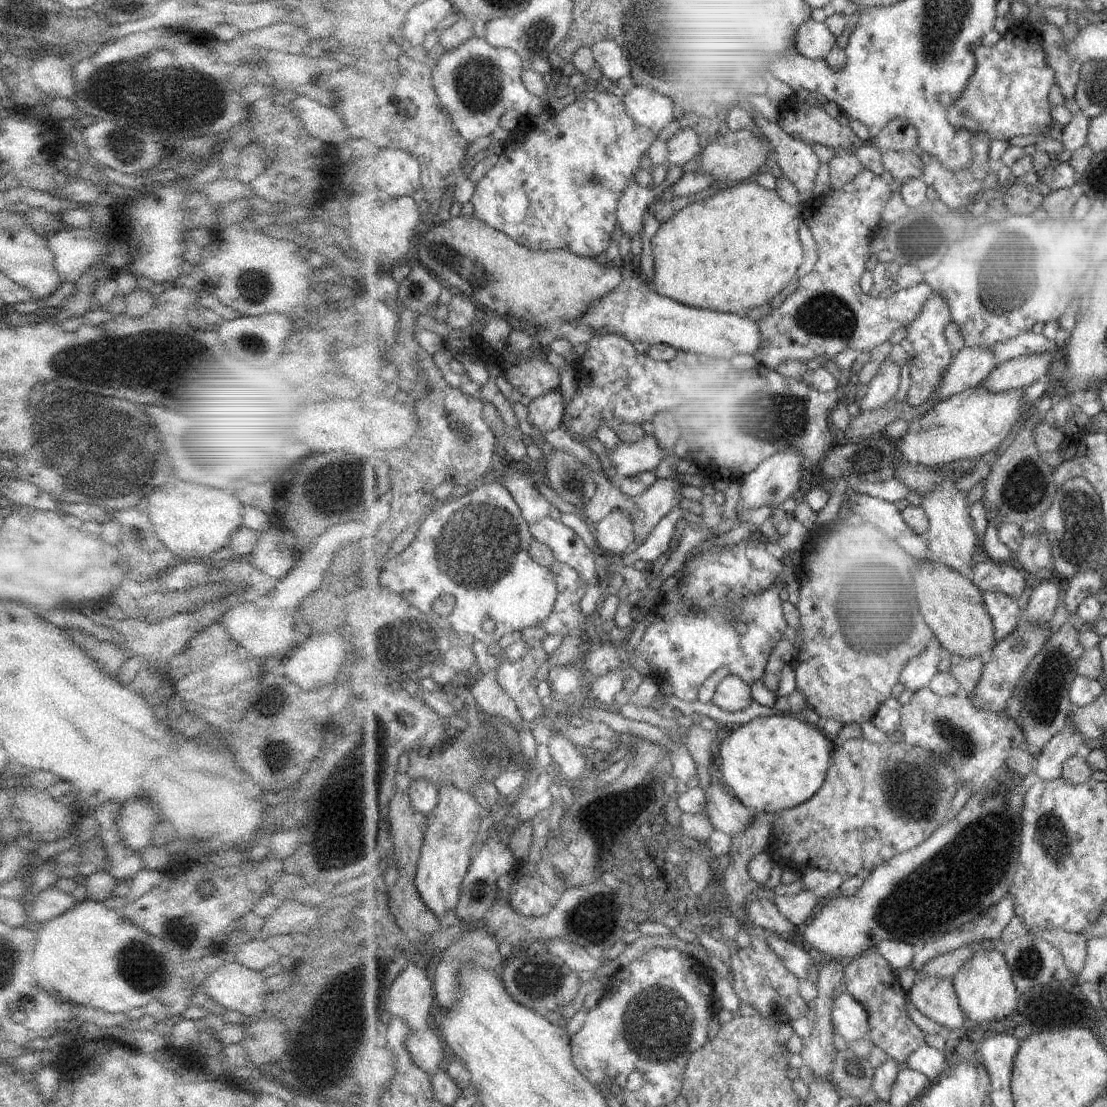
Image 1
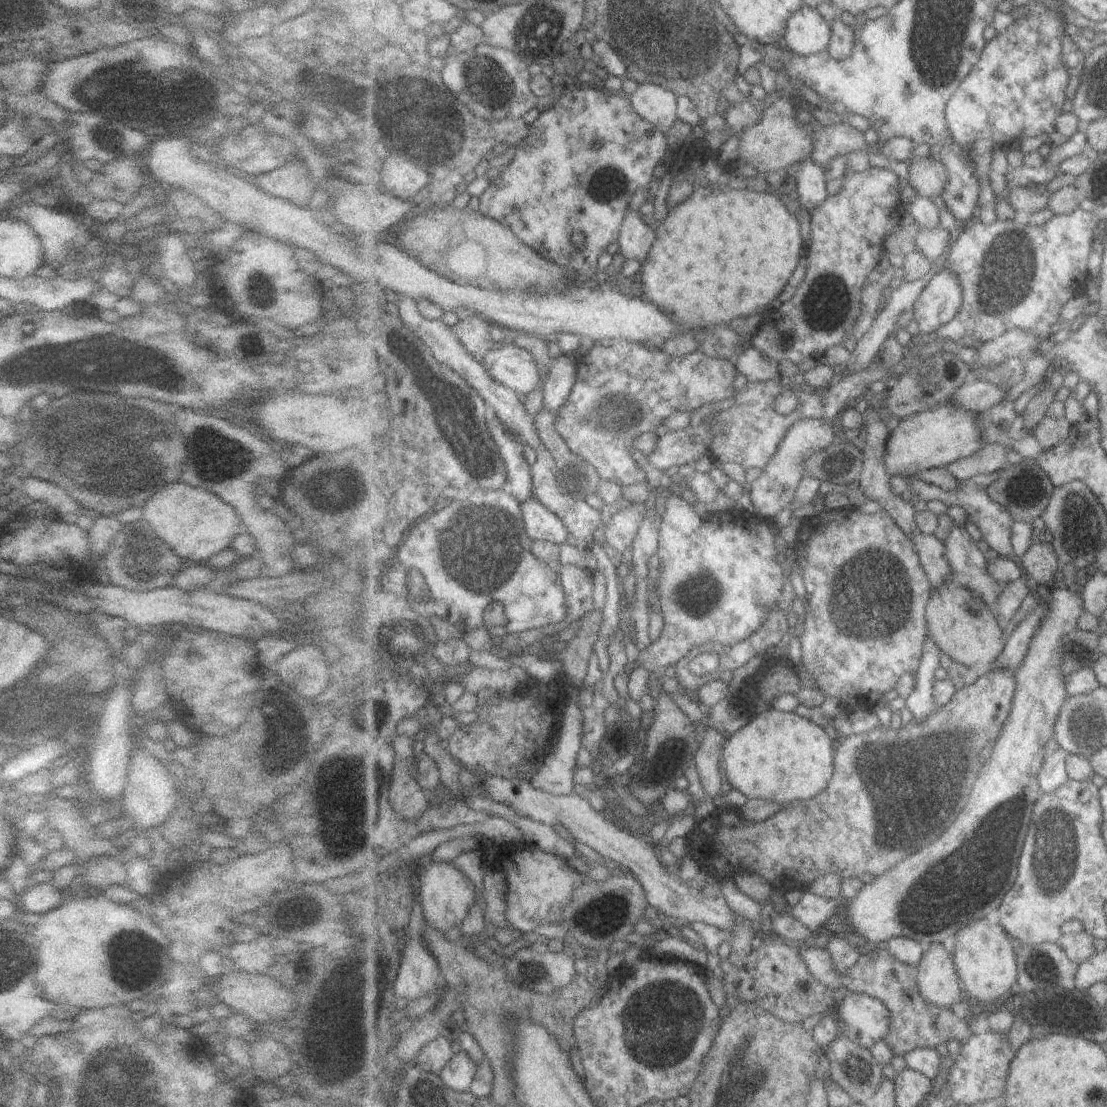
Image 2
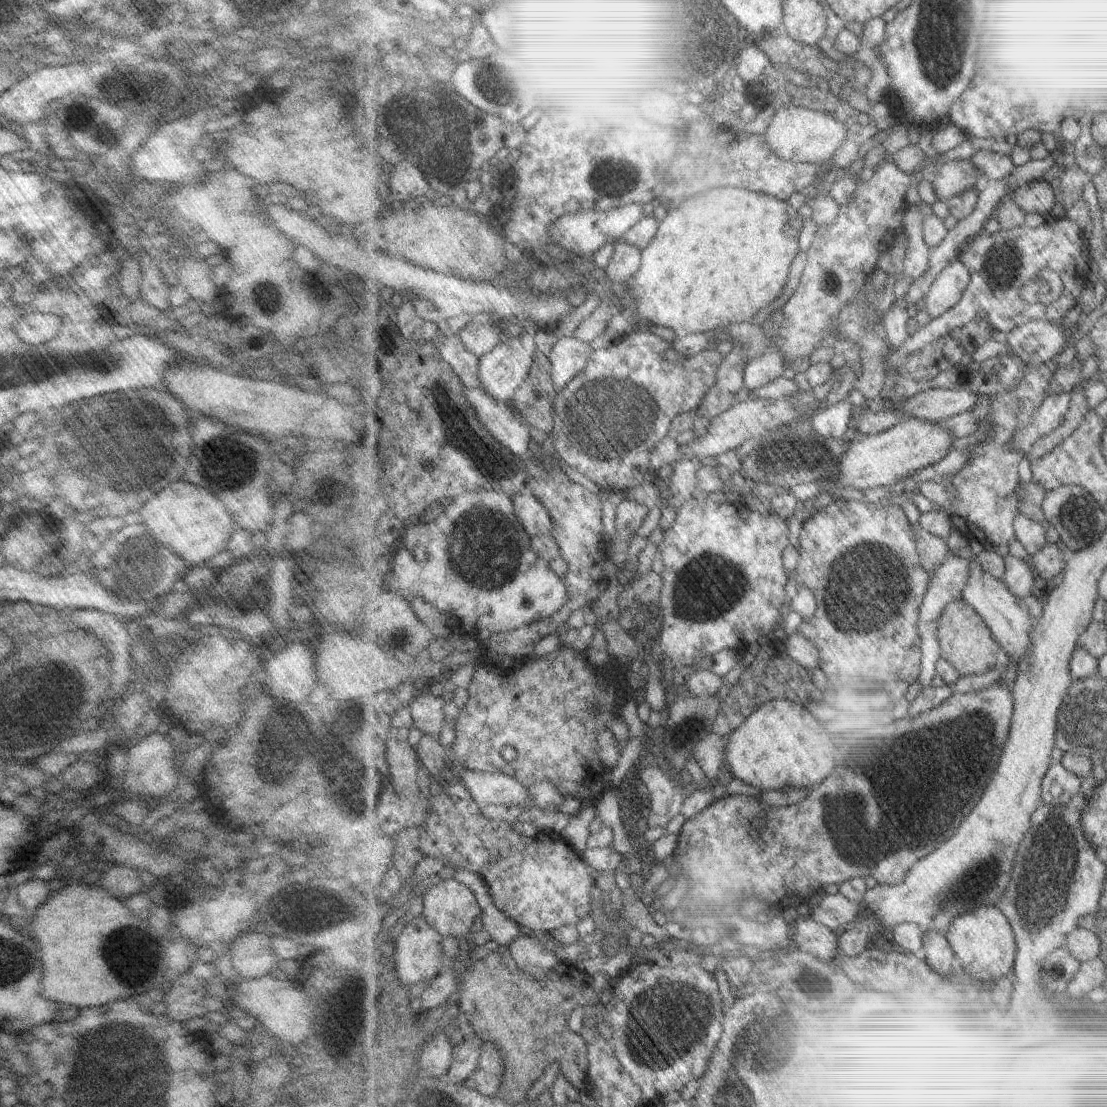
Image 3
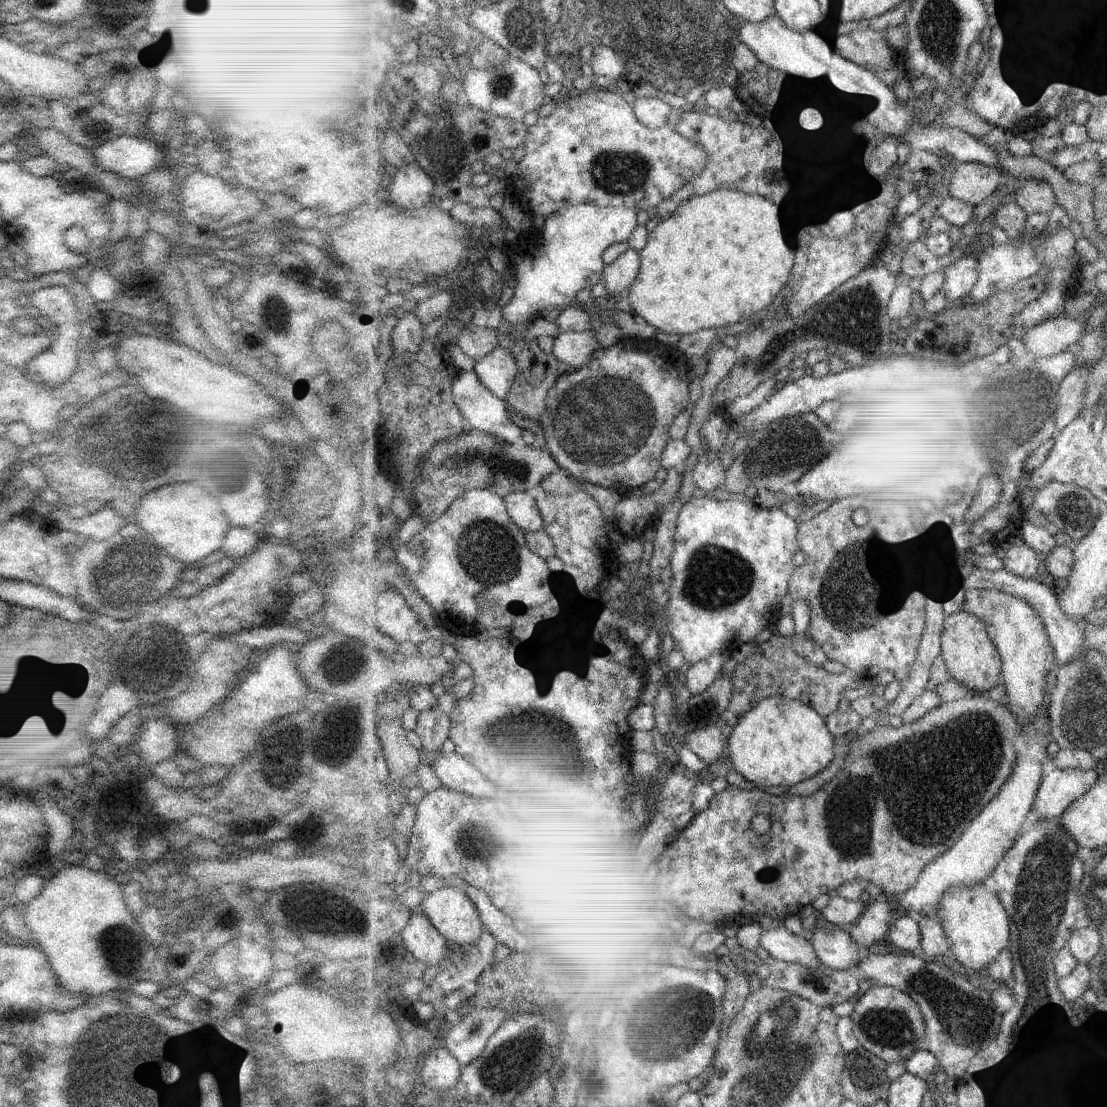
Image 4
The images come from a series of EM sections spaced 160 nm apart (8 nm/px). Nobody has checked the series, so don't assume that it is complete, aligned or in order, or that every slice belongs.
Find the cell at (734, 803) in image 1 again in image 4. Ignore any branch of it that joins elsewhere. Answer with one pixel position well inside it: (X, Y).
(709, 743)

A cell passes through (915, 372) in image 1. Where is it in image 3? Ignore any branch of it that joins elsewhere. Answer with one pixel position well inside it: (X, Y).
(951, 286)

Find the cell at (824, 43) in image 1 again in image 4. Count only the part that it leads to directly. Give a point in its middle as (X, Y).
(797, 6)

